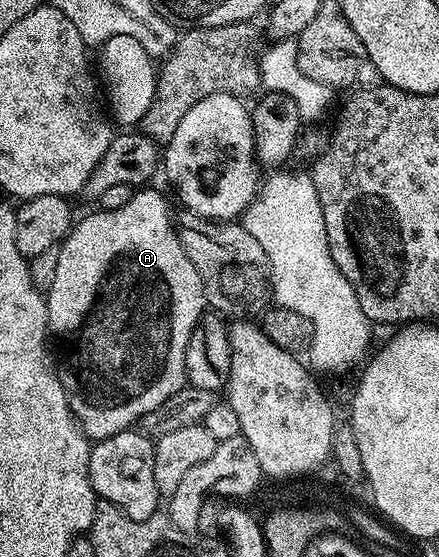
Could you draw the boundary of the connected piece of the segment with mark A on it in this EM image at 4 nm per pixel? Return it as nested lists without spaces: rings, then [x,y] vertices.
[[[151,186],[144,187],[142,190],[136,191],[136,196],[131,196],[124,202],[120,208],[111,208],[108,212],[95,212],[92,216],[87,216],[83,221],[76,223],[72,227],[71,231],[67,234],[67,239],[62,244],[58,245],[59,257],[57,258],[57,274],[53,277],[51,287],[46,289],[45,295],[47,298],[47,327],[50,335],[59,343],[59,356],[57,352],[57,371],[59,374],[59,380],[63,384],[65,394],[69,398],[69,406],[73,410],[75,420],[79,424],[79,427],[83,429],[85,435],[87,435],[92,441],[104,440],[109,438],[113,434],[118,432],[128,431],[132,426],[138,425],[139,419],[145,414],[149,414],[149,410],[157,410],[157,406],[161,406],[161,402],[165,402],[165,398],[173,398],[173,394],[177,394],[177,390],[181,390],[185,387],[185,381],[187,378],[187,371],[185,370],[185,346],[189,342],[191,332],[195,328],[195,323],[199,320],[199,317],[203,315],[205,311],[205,297],[203,295],[203,279],[197,274],[197,270],[193,266],[193,262],[189,262],[189,254],[185,254],[185,246],[181,246],[179,241],[179,233],[177,231],[176,221],[173,219],[173,212],[171,216],[171,208],[167,205],[167,200],[159,192],[154,192]]]

